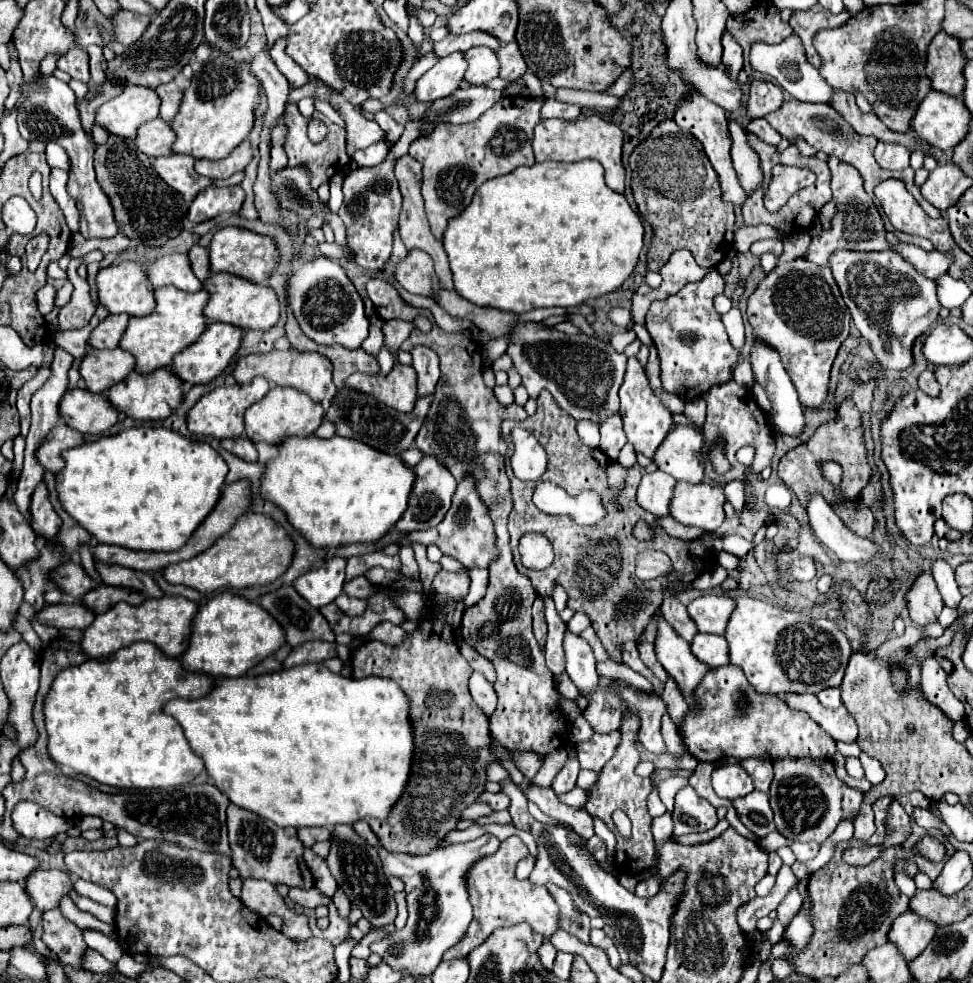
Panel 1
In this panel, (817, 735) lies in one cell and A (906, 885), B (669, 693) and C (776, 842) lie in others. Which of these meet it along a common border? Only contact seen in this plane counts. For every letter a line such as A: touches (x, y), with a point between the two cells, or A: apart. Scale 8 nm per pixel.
A: apart
B: touches (683, 719)
C: apart

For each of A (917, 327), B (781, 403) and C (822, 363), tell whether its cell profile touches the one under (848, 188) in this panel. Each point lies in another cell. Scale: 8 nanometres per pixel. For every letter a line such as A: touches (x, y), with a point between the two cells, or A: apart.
A: touches (854, 250)
B: apart
C: touches (815, 263)

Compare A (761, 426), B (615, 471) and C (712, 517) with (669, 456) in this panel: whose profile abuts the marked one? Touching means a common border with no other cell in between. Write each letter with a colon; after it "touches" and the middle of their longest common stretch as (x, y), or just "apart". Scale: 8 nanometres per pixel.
A: touches (703, 454)
B: apart
C: touches (689, 483)

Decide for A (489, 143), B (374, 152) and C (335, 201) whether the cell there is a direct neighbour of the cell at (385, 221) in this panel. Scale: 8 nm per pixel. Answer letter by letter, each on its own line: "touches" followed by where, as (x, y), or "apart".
A: touches (412, 142)
B: touches (376, 164)
C: touches (342, 191)

